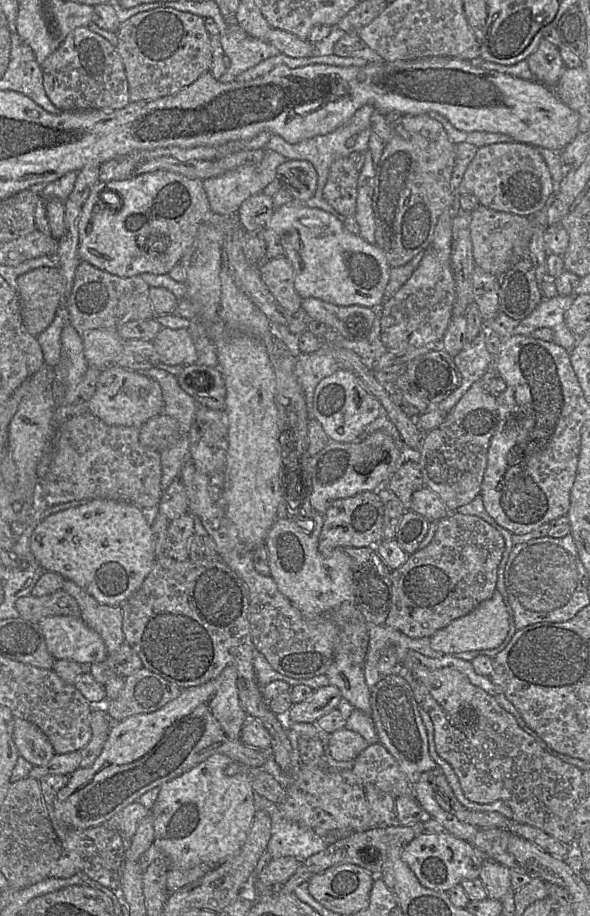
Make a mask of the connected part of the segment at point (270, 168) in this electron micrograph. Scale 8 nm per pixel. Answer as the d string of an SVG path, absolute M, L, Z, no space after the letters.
M264 149L261 162L253 165L241 165L224 174L203 180L203 188L208 197L211 210L220 215L235 215L240 205L250 196L261 193L263 189L276 179L277 167L288 161L283 155Z

